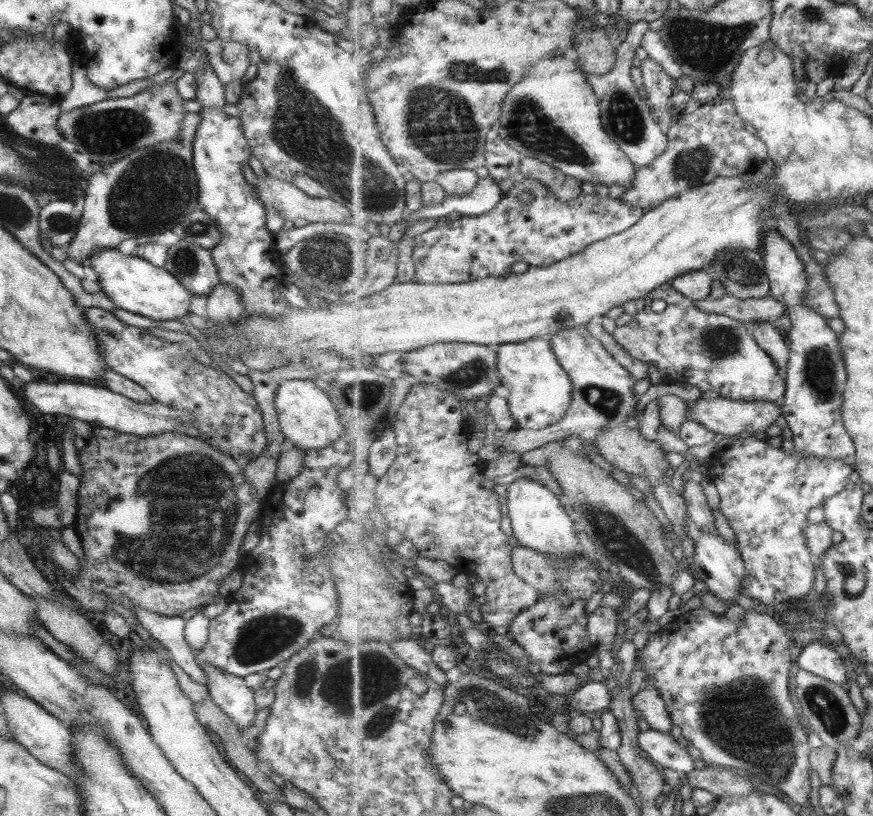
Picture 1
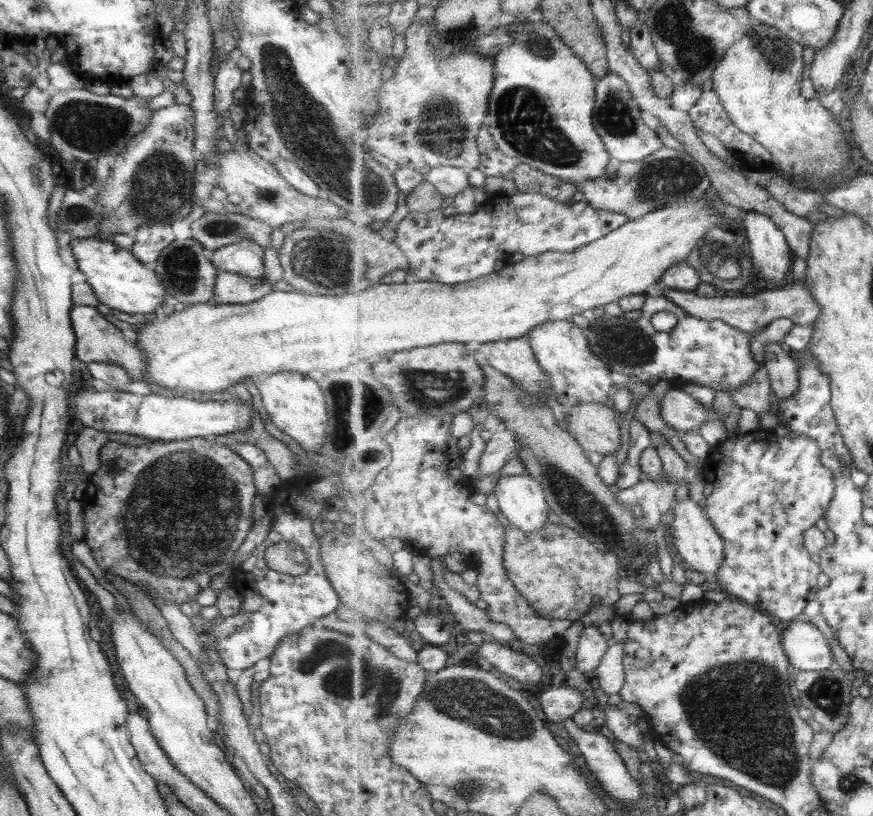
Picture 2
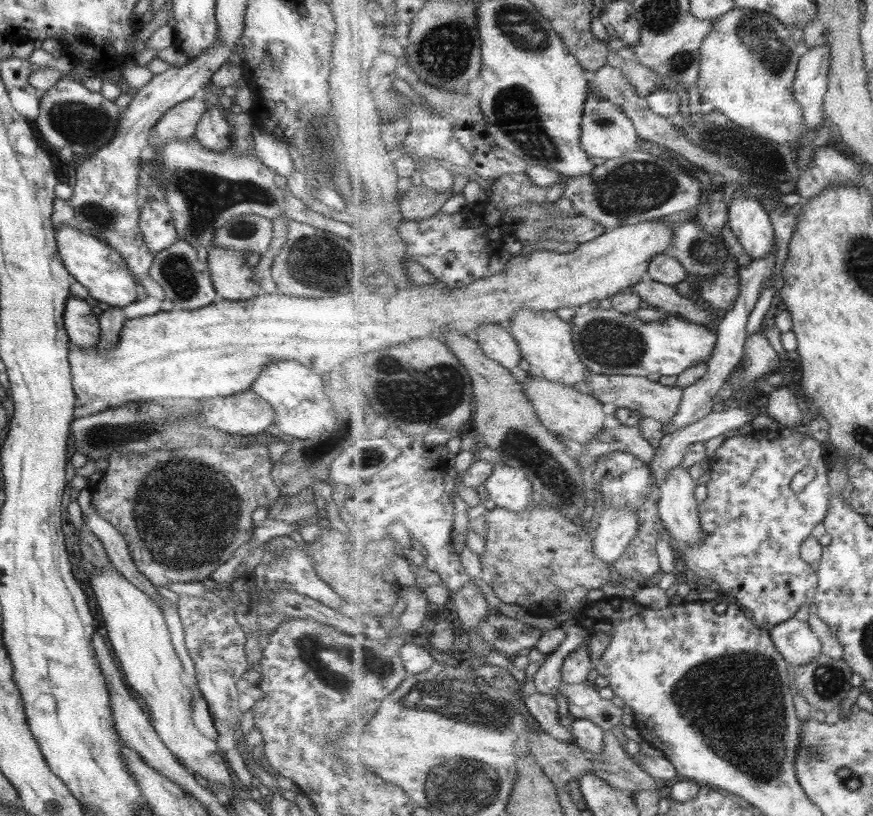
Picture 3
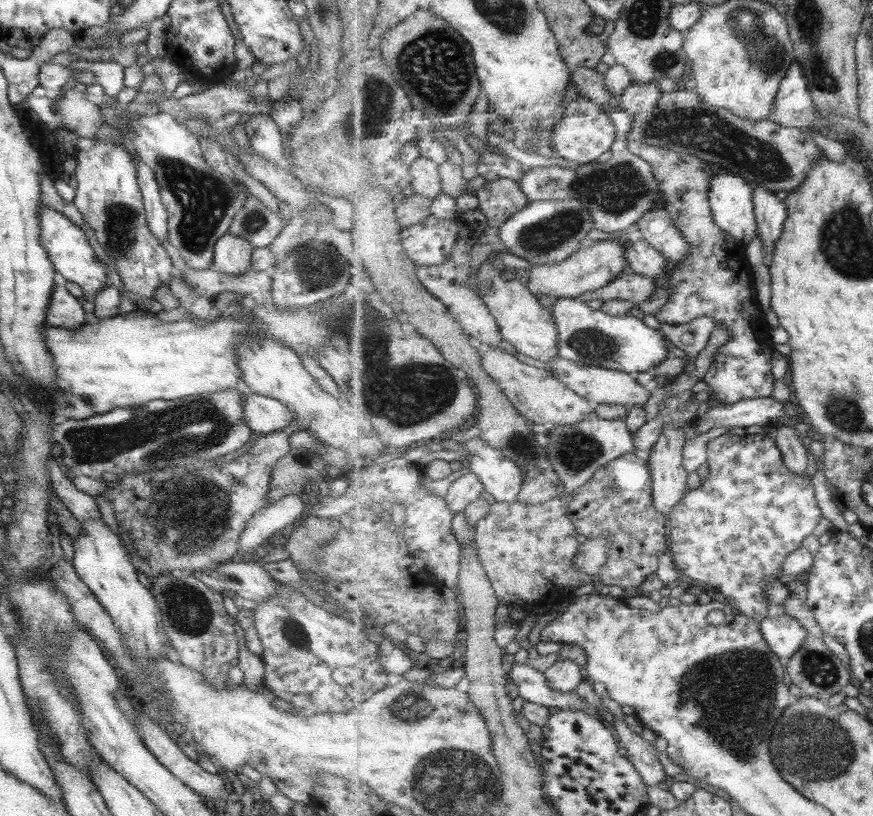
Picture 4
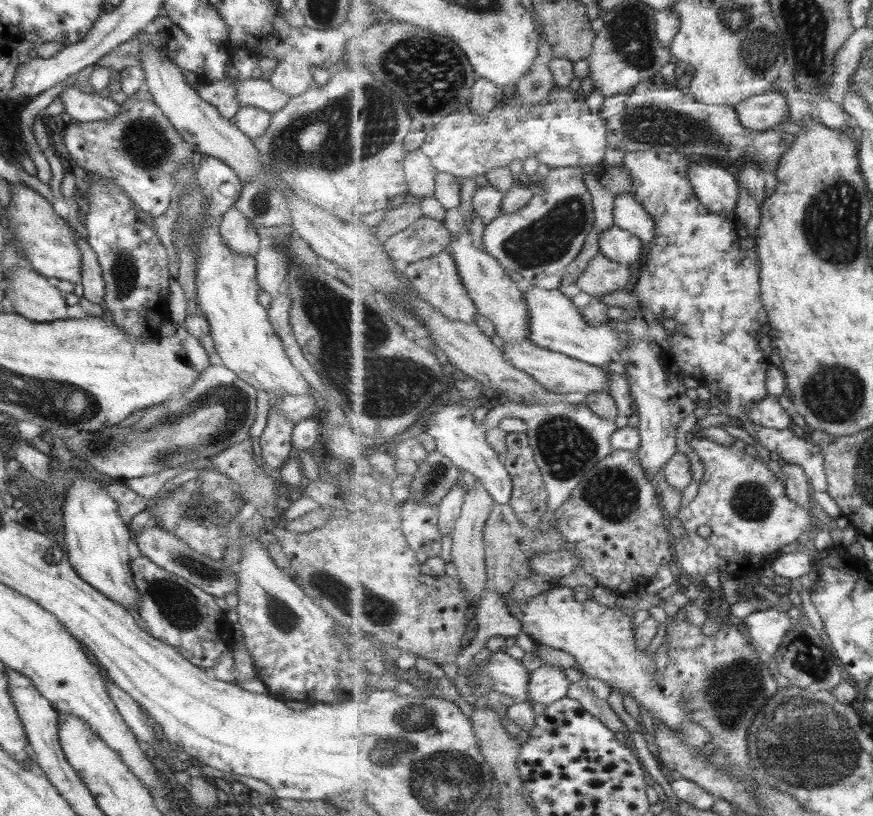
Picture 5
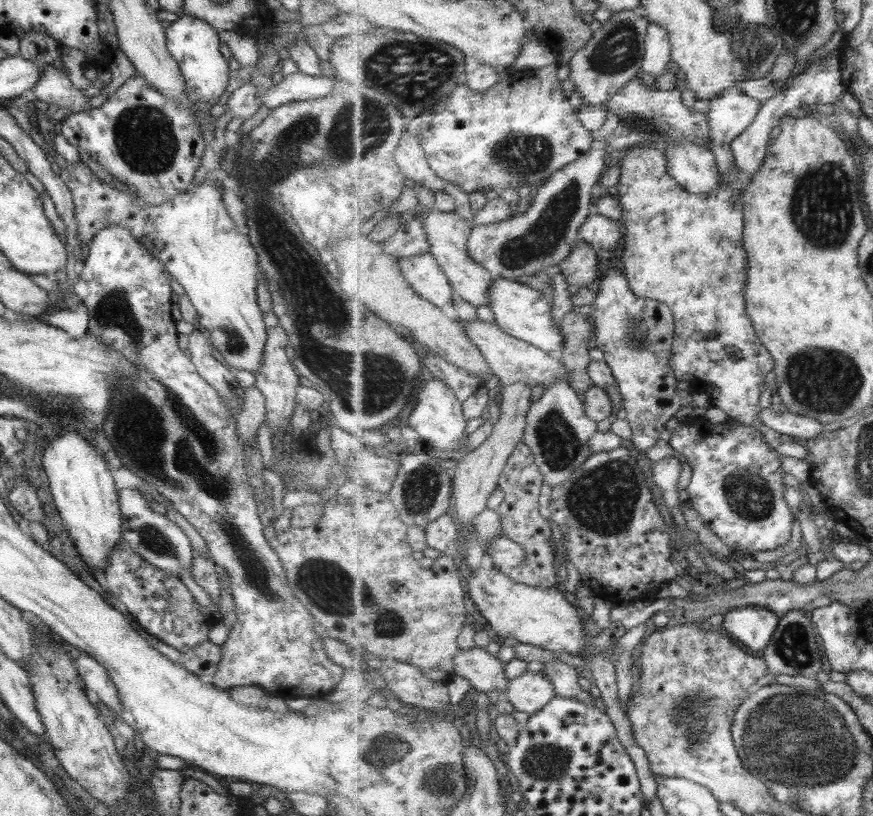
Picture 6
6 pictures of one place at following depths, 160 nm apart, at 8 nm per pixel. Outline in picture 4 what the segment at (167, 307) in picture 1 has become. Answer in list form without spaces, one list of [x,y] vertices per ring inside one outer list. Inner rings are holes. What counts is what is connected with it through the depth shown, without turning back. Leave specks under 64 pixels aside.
[[[39,205],[36,217],[39,222],[39,244],[46,252],[54,272],[60,274],[67,282],[75,282],[84,294],[95,294],[108,285],[104,265],[95,258],[87,239],[79,227],[52,208]]]

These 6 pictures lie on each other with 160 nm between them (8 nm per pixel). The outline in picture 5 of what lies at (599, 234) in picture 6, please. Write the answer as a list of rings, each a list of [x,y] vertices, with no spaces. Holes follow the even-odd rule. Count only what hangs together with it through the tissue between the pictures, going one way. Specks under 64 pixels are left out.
[[[617,225],[600,234],[600,249],[604,256],[623,264],[641,263],[643,244],[636,234]]]

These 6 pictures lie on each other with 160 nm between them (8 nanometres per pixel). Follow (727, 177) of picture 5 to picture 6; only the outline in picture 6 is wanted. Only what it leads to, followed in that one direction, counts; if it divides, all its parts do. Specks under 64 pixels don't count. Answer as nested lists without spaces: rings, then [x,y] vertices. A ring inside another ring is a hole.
[[[685,140],[665,149],[670,175],[689,192],[710,195],[722,186],[718,161],[709,147]]]

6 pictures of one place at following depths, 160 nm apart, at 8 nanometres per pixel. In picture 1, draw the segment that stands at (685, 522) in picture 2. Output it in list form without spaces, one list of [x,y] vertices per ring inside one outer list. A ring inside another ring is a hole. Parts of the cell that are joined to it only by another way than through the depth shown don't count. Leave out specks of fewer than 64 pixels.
[[[701,530],[700,536],[696,540],[697,542],[694,542],[695,562],[691,565],[694,576],[704,589],[725,602],[727,606],[727,602],[734,601],[737,594],[741,592],[746,575],[745,561],[738,549],[718,534]]]

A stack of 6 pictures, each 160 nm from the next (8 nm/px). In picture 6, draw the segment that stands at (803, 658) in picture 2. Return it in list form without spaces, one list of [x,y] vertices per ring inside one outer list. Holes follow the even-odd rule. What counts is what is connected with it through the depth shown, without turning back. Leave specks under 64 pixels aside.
[[[757,605],[738,606],[724,614],[723,628],[753,651],[762,651],[771,640],[780,615]]]

